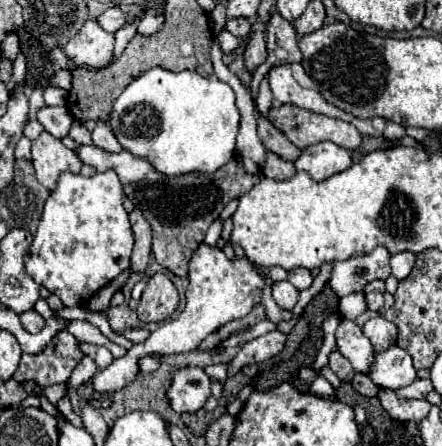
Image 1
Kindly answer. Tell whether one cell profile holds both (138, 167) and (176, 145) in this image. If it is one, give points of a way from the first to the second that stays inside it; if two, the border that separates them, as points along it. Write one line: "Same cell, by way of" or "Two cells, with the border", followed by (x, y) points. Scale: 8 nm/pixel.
Two cells, with the border (123, 149), (128, 150), (134, 156), (146, 158), (164, 176), (179, 176), (180, 174), (189, 174), (190, 172), (205, 173)

